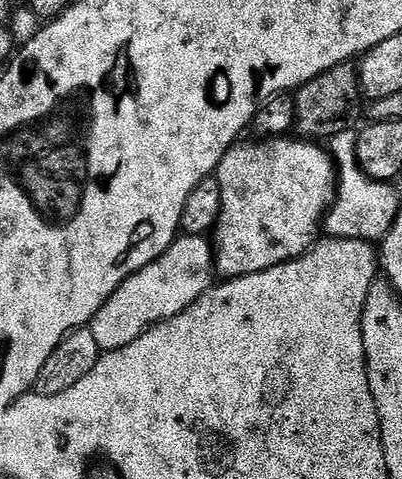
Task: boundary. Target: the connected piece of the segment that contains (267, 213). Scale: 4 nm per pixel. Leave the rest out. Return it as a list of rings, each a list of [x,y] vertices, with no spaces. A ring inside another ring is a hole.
[[[275,137],[272,139],[259,138],[258,143],[245,143],[239,141],[224,153],[216,172],[220,187],[220,201],[222,202],[222,212],[219,213],[218,222],[212,230],[212,248],[214,251],[214,269],[223,280],[244,277],[252,273],[260,273],[264,269],[272,269],[281,263],[287,263],[293,259],[298,259],[306,254],[314,246],[320,235],[320,228],[323,226],[326,213],[334,202],[336,194],[336,167],[331,156],[321,151],[319,144],[314,141],[307,141],[301,137]]]

